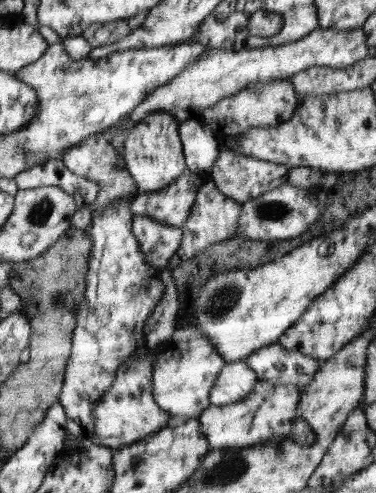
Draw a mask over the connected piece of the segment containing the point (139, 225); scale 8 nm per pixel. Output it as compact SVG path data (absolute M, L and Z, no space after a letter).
M133 214L132 231L149 264L165 270L180 247L182 228L157 222L150 216Z

